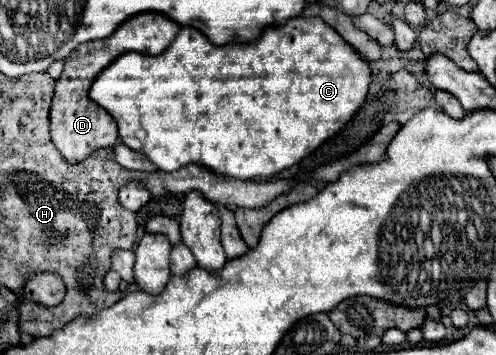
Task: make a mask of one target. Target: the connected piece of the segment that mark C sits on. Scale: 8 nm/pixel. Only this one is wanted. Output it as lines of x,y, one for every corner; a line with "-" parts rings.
298,16
284,26
268,28
254,44
214,46
198,30
180,28
172,46
158,56
122,54
96,76
88,96
116,120
122,144
142,152
164,172
194,162
236,180
266,180
312,154
366,100
370,68
352,50
318,16

